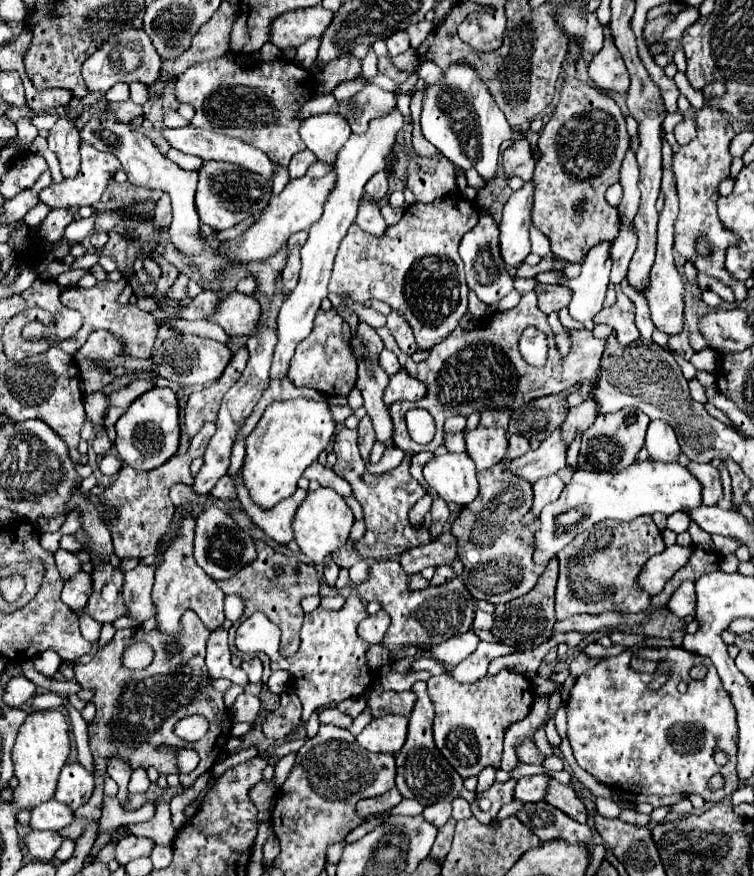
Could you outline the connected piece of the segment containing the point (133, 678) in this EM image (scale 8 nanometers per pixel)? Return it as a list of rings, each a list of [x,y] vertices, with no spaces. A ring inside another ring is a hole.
[[[187,610],[187,612],[183,614],[183,636],[179,638],[183,652],[177,654],[177,656],[173,656],[173,658],[167,658],[167,654],[165,654],[165,646],[167,646],[171,640],[167,640],[167,636],[163,636],[163,632],[159,632],[159,630],[155,628],[155,630],[151,630],[151,632],[147,632],[147,634],[143,632],[143,636],[139,636],[139,634],[141,634],[141,628],[139,628],[139,630],[129,630],[129,628],[127,628],[127,630],[117,630],[117,634],[113,636],[113,640],[107,642],[103,648],[99,648],[91,662],[87,662],[87,664],[73,664],[75,680],[81,684],[81,688],[95,688],[93,704],[97,706],[97,714],[95,714],[95,720],[89,724],[89,746],[91,746],[91,752],[93,752],[93,758],[95,758],[95,768],[97,768],[97,772],[95,772],[95,792],[93,792],[91,800],[89,800],[87,804],[83,804],[81,808],[75,810],[75,820],[71,822],[71,826],[59,830],[59,836],[63,836],[63,838],[77,840],[79,834],[83,832],[83,828],[85,828],[89,822],[99,820],[99,816],[101,816],[101,798],[103,798],[103,774],[107,774],[105,768],[107,768],[107,758],[109,758],[111,754],[119,754],[119,756],[127,758],[133,770],[139,768],[139,766],[141,766],[141,768],[155,766],[161,774],[179,774],[179,776],[181,776],[175,756],[173,756],[171,752],[163,752],[161,746],[191,748],[191,750],[195,750],[195,752],[199,754],[199,766],[197,766],[193,772],[183,774],[183,776],[179,778],[179,782],[181,782],[183,788],[191,788],[191,786],[195,784],[195,780],[197,780],[201,774],[205,774],[205,772],[217,762],[217,758],[221,756],[221,752],[225,750],[225,744],[227,744],[227,738],[229,738],[229,732],[231,732],[231,718],[229,718],[229,712],[227,712],[227,708],[225,708],[223,694],[211,684],[211,678],[207,676],[207,668],[205,668],[205,642],[207,642],[207,638],[209,638],[211,630],[199,620],[199,616],[197,616],[193,610]],[[135,640],[145,640],[145,642],[149,642],[149,644],[153,646],[153,650],[155,650],[155,660],[153,660],[153,664],[147,666],[145,670],[127,670],[127,668],[121,666],[121,654],[123,654],[125,646],[131,644],[131,642],[135,642]],[[189,714],[203,714],[203,716],[207,718],[207,722],[209,722],[207,734],[205,734],[201,740],[191,742],[191,744],[185,742],[185,740],[181,740],[181,738],[173,732],[175,724],[177,724],[183,716],[189,716]]]

